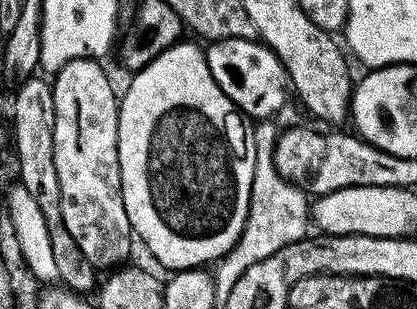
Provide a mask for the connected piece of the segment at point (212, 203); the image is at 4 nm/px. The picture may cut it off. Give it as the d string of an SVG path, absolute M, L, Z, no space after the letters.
M180 40L176 42L174 46L158 54L152 62L147 63L145 66L138 67L138 69L132 73L135 75L132 76L131 83L127 86L127 91L125 91L124 94L122 91L121 94L121 101L119 104L119 127L117 128L117 156L119 157L119 171L121 172L121 196L125 204L125 216L129 216L129 224L131 225L134 237L138 239L138 241L140 238L140 240L147 245L148 252L151 253L161 265L168 266L171 272L190 270L192 268L203 268L207 266L206 262L212 262L212 264L218 263L223 255L230 252L233 248L233 244L237 244L237 240L245 228L245 220L249 216L249 196L253 188L253 168L255 167L255 135L252 127L249 125L248 119L245 117L243 111L233 104L233 100L229 100L229 96L225 96L225 92L221 92L217 80L213 80L213 76L209 72L209 64L207 63L207 55L204 47L202 45L200 47L194 46L193 43L187 41L188 40Z

